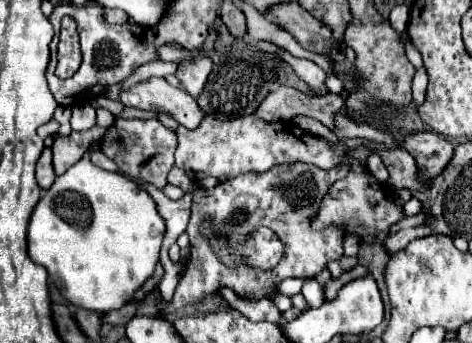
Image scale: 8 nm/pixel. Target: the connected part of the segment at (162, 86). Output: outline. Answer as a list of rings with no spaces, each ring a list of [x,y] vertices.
[[[151,77],[133,85],[129,91],[121,93],[119,99],[125,107],[167,113],[187,129],[197,129],[203,119],[203,111],[197,101],[187,91],[171,87],[163,77]]]

